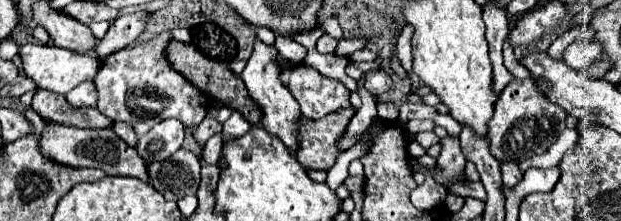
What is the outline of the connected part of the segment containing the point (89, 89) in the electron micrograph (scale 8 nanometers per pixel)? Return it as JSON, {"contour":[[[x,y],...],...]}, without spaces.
{"contour":[[[86,82],[86,84],[78,86],[78,88],[74,88],[72,92],[66,94],[66,100],[72,106],[90,106],[90,108],[96,108],[96,104],[98,104],[98,92],[96,92],[94,82]]]}

